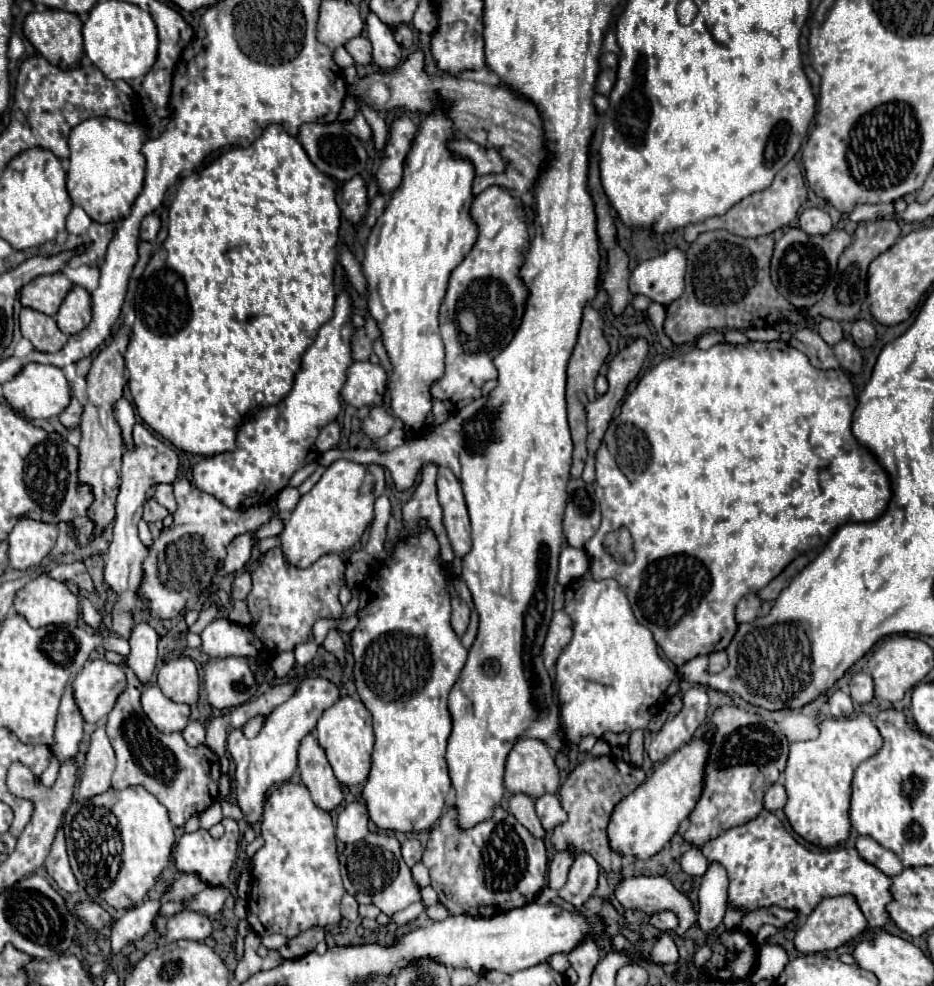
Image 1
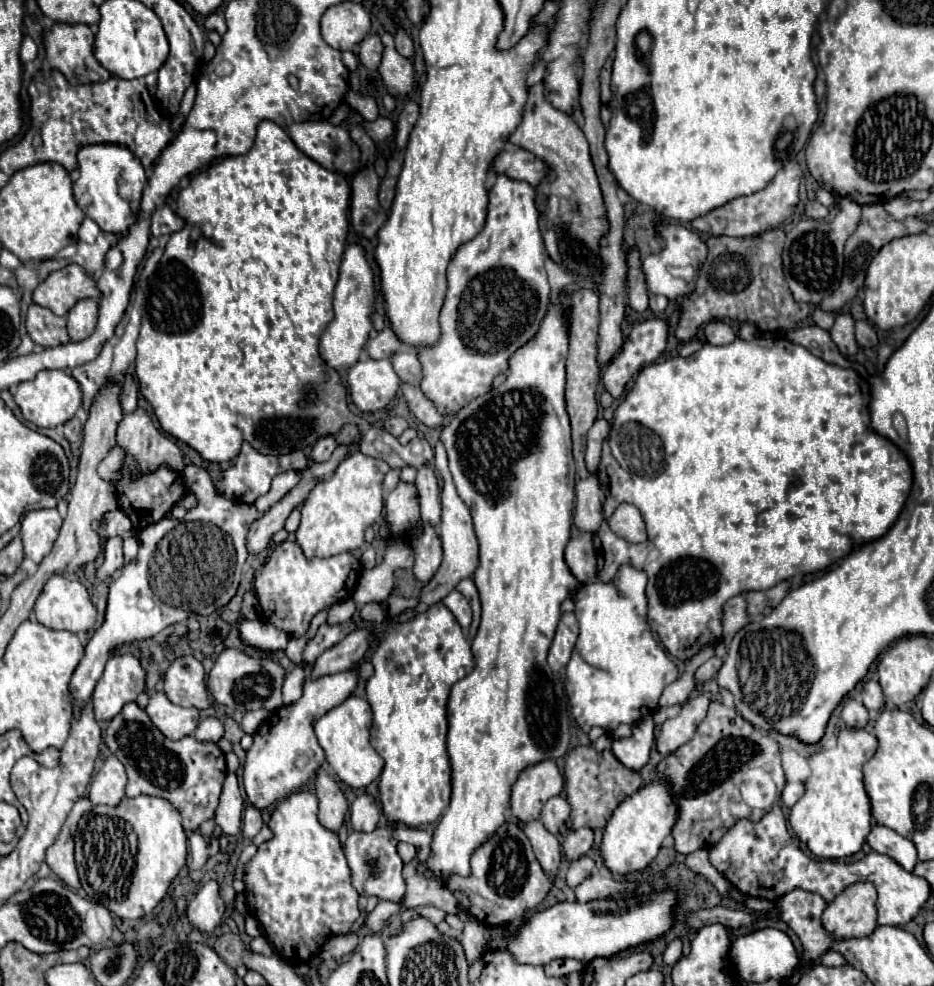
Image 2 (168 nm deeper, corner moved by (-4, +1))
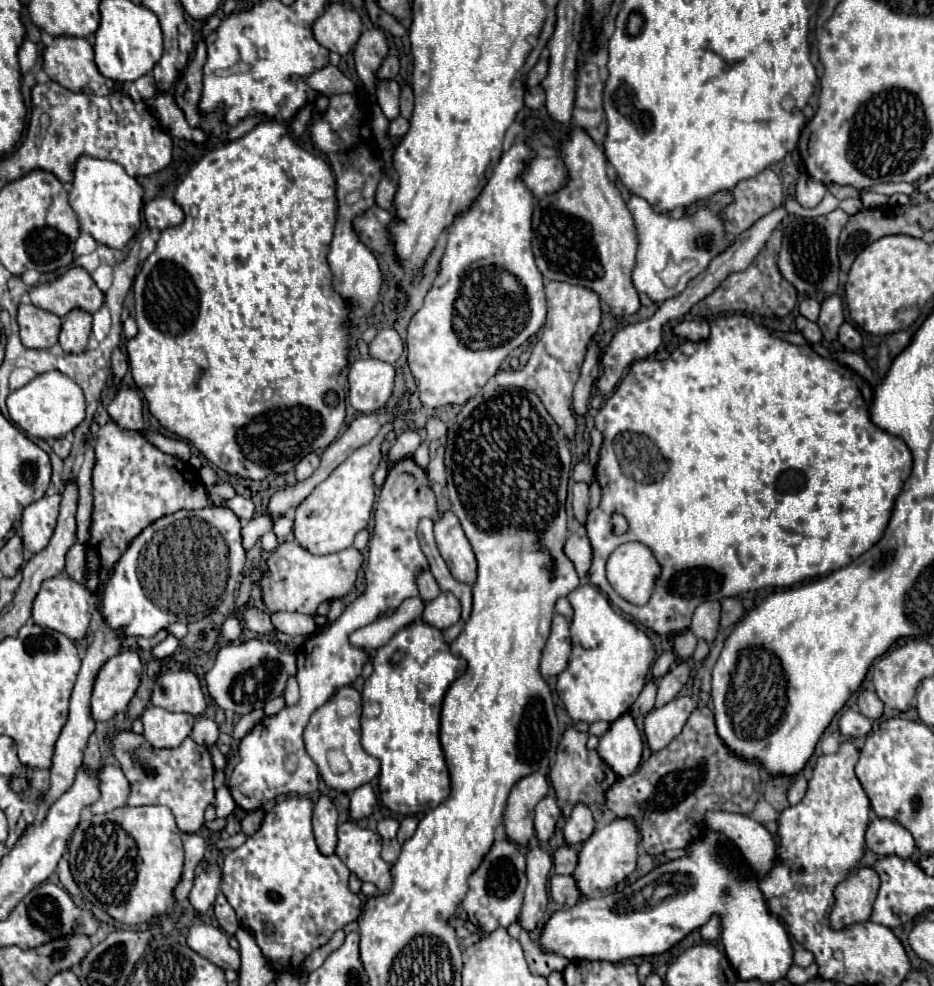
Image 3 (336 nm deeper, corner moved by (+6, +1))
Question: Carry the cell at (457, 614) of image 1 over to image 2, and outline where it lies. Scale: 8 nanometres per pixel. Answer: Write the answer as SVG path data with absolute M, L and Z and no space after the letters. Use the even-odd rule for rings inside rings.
M453 590L453 592L449 592L449 594L443 598L443 604L455 614L457 622L461 624L461 628L467 630L469 624L471 624L471 606L469 606L467 598L465 598L461 592Z

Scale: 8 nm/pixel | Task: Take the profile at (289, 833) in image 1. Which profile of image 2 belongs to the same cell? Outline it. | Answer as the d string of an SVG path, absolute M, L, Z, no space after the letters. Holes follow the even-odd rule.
M297 790L283 798L275 812L271 814L269 828L273 838L263 842L257 848L257 854L247 864L245 878L245 900L247 910L261 924L263 936L275 946L275 950L293 966L307 964L313 956L319 954L323 942L335 934L345 934L351 930L353 922L359 918L357 898L359 894L351 886L349 866L339 842L337 832L327 830L317 820L317 798L311 792Z

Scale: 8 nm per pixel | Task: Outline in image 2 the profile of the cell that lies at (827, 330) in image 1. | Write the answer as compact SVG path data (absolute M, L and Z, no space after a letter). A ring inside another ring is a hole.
M817 308L815 312L813 312L813 320L815 320L815 324L819 326L819 328L823 328L823 330L831 330L833 328L833 324L835 324L835 314L833 312L823 312L821 308Z

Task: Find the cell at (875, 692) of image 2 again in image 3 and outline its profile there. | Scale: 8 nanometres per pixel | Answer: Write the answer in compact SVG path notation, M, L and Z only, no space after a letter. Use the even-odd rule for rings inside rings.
M863 690L863 692L859 694L857 706L859 706L861 714L867 716L867 718L877 720L877 718L883 716L883 702L881 702L881 700L877 698L877 694L871 692L871 690Z

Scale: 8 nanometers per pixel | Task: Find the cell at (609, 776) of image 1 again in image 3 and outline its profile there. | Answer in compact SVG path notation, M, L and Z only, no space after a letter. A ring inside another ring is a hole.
M569 726L563 732L561 740L559 740L557 760L555 760L555 764L553 764L551 772L549 772L549 778L551 778L553 790L557 794L557 802L559 802L559 808L563 812L563 816L569 816L577 802L585 802L585 804L603 802L605 790L609 786L613 786L613 782L617 780L615 772L599 758L599 754L597 752L589 752L585 748L587 736L589 736L587 732L579 732L573 726Z

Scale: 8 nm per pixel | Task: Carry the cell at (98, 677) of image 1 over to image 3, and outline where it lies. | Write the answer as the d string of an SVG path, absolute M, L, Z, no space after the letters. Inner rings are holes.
M125 650L105 662L91 696L91 714L95 720L105 722L127 708L139 688L141 670L141 658L133 650Z

